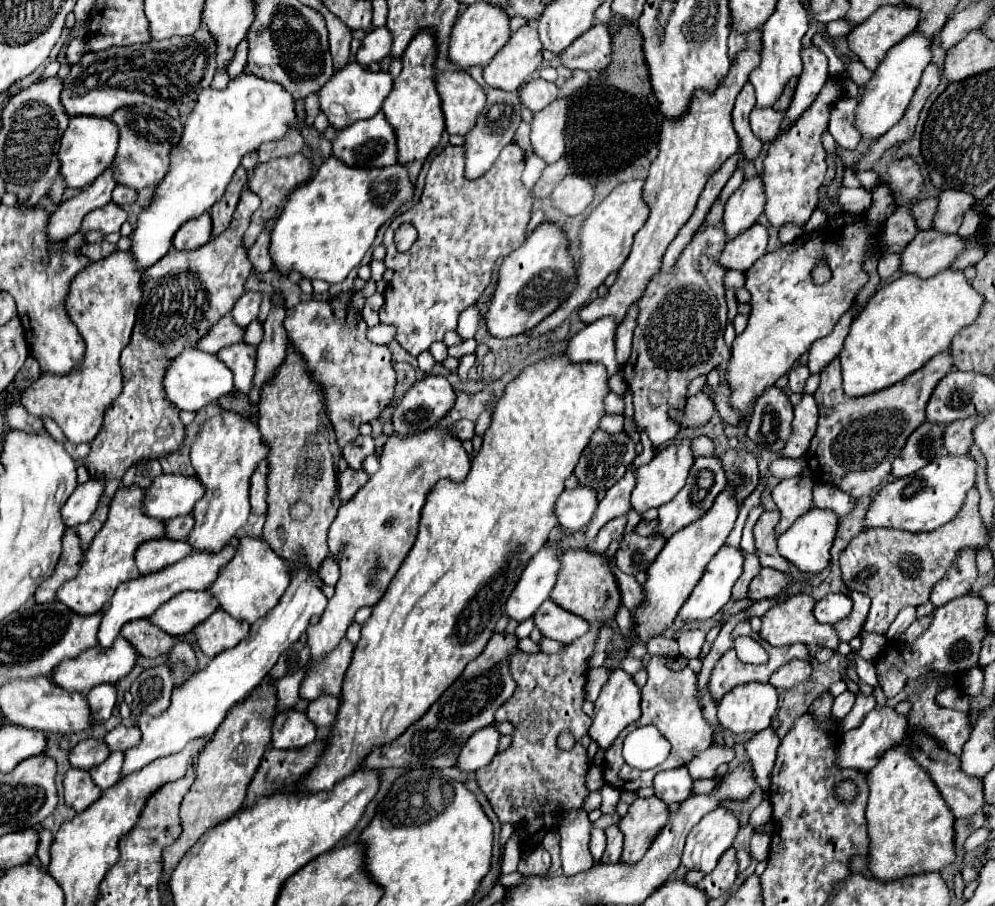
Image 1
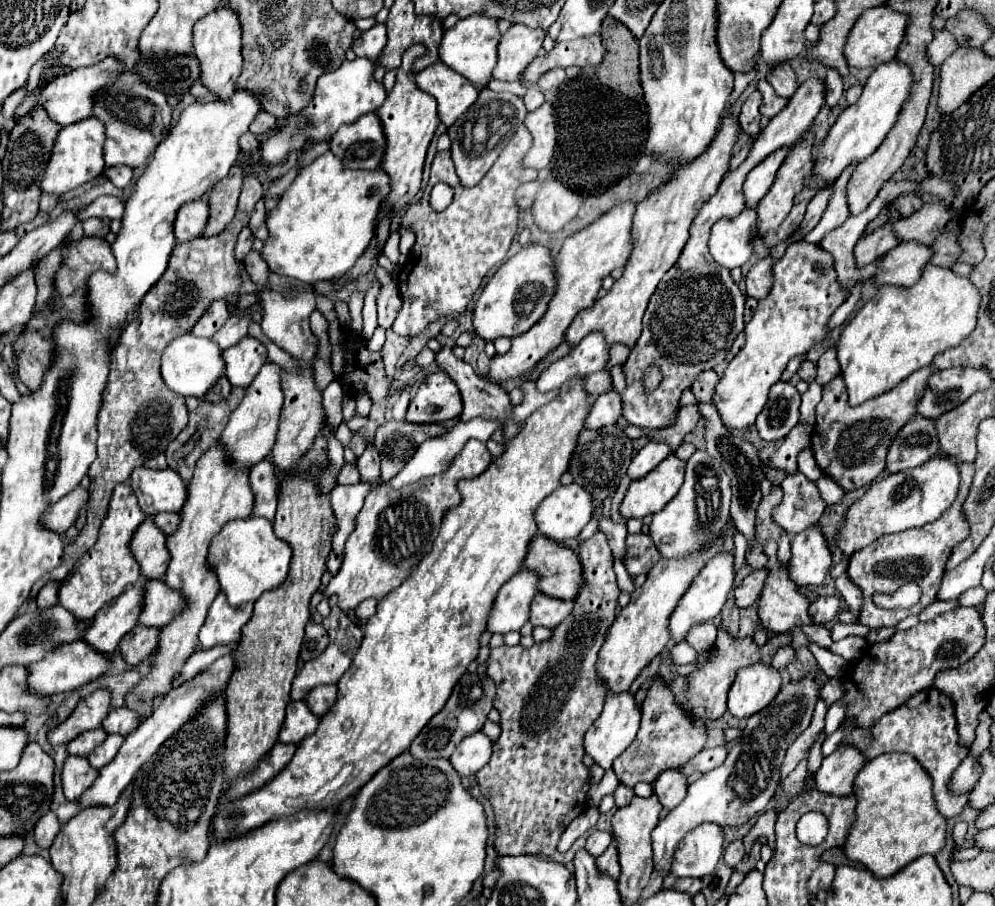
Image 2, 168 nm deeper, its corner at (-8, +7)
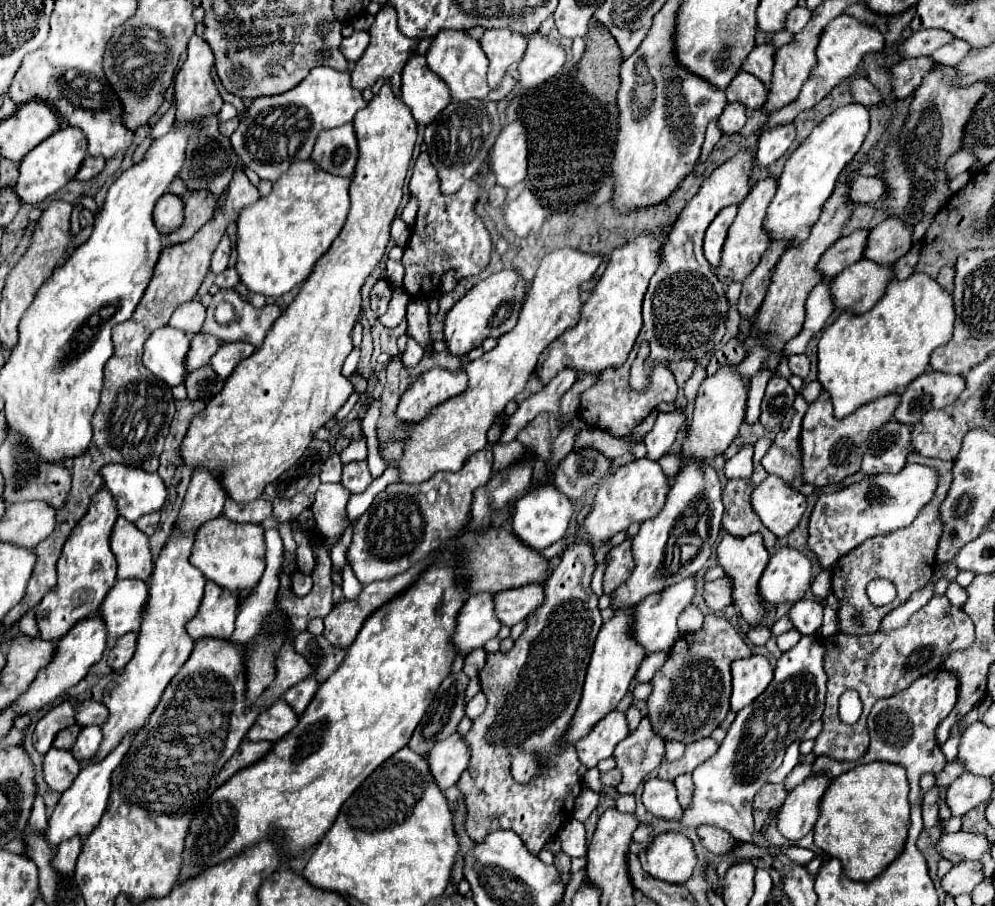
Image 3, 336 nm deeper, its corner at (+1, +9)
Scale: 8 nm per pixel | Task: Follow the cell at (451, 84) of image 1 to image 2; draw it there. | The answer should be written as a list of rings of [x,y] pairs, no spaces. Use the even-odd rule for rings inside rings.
[[[442,61],[432,63],[424,71],[416,73],[414,81],[422,91],[432,95],[436,99],[438,119],[448,127],[462,115],[478,97],[478,89],[466,83],[462,75],[456,71],[450,71]]]

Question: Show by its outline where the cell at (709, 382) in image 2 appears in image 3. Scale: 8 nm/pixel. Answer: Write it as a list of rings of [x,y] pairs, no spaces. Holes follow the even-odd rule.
[[[683,359],[683,361],[679,361],[679,363],[673,363],[673,365],[671,365],[671,369],[673,369],[673,373],[675,373],[675,379],[677,379],[679,389],[683,389],[683,387],[685,387],[685,383],[687,383],[687,379],[693,375],[695,363],[693,363],[693,361]]]

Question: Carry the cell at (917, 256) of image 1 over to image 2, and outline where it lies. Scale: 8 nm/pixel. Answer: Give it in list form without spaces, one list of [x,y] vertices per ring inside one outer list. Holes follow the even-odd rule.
[[[900,243],[880,259],[874,275],[874,285],[914,285],[922,275],[922,267],[930,261],[930,255],[932,247],[920,247],[918,243]]]

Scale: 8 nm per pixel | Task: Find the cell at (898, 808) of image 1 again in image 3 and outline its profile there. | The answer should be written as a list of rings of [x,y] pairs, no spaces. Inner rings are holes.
[[[875,761],[857,765],[853,771],[835,777],[821,799],[821,813],[815,823],[815,845],[843,863],[845,875],[857,881],[877,877],[905,849],[911,827],[911,805],[907,801],[909,781],[901,765]]]

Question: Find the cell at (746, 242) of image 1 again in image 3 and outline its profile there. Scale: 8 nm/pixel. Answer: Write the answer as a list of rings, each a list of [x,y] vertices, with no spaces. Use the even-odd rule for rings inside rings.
[[[735,205],[721,209],[705,233],[703,249],[705,249],[705,259],[711,263],[711,267],[717,267],[721,263],[721,251],[725,245],[725,237],[727,237],[727,231],[729,231],[735,215],[737,215]]]

